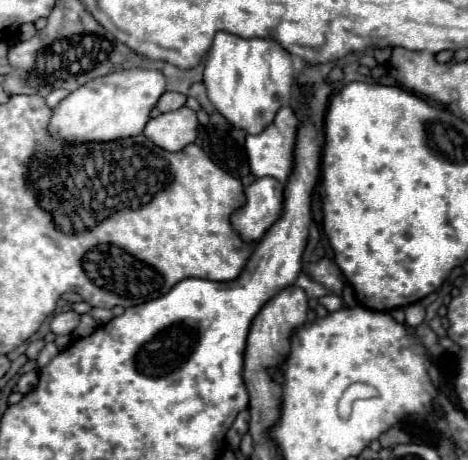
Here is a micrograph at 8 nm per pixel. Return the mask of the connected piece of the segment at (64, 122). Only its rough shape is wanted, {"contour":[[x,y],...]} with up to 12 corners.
{"contour":[[159,69],[81,85],[53,111],[65,141],[143,131],[165,93]]}

